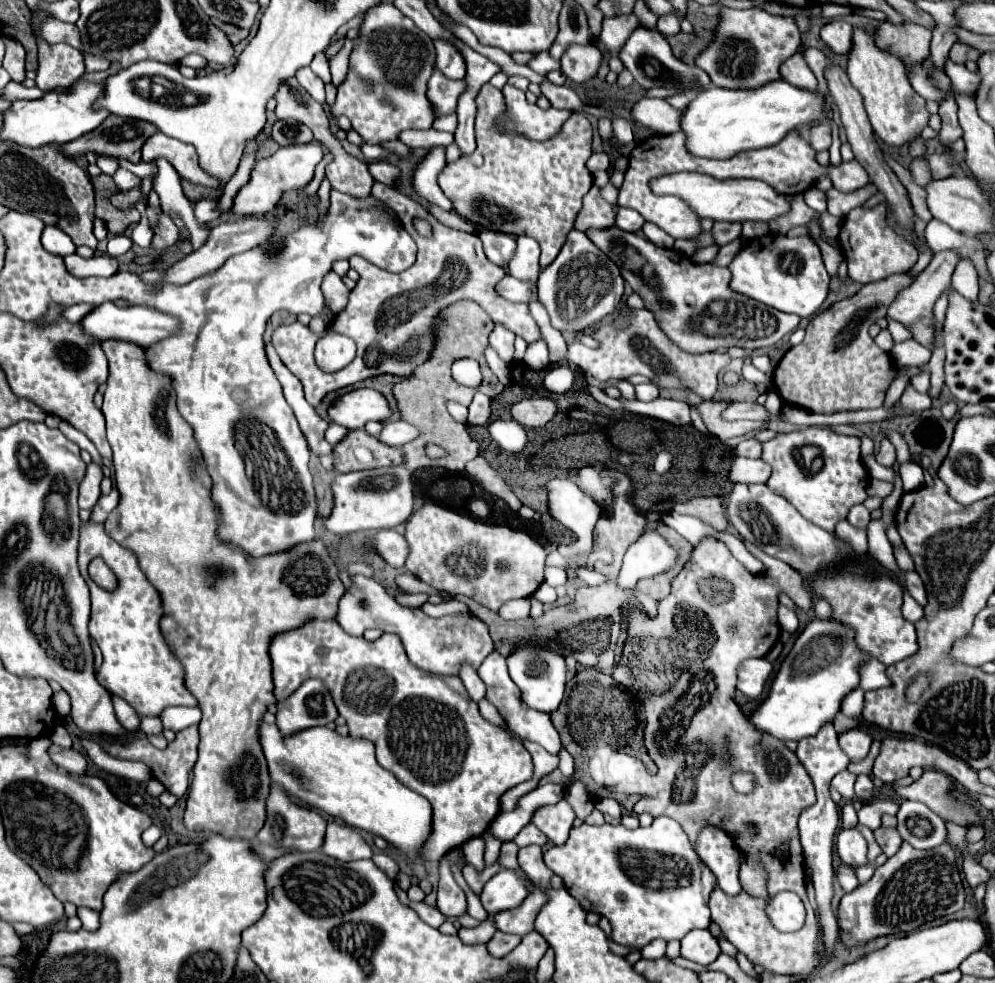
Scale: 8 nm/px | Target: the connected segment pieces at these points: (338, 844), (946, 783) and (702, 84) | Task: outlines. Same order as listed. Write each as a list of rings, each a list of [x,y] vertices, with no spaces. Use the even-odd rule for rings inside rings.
[[[333,820],[327,824],[327,832],[325,832],[321,850],[327,856],[331,856],[335,860],[343,860],[343,862],[363,860],[363,858],[373,856],[371,846],[363,840],[363,836],[355,828],[333,822]]]
[[[927,770],[919,780],[905,788],[897,788],[895,794],[907,800],[919,800],[927,804],[933,812],[939,812],[943,820],[951,820],[955,824],[975,824],[979,816],[973,806],[965,804],[951,792],[951,778],[937,770]]]
[[[639,26],[631,32],[627,42],[619,50],[619,58],[621,58],[623,66],[633,74],[635,82],[641,84],[643,88],[655,88],[655,86],[671,88],[671,86],[675,86],[675,88],[679,88],[679,92],[691,92],[695,88],[707,88],[711,84],[707,72],[703,72],[697,66],[689,66],[689,64],[677,60],[671,54],[667,40],[657,30],[649,30],[643,26]]]

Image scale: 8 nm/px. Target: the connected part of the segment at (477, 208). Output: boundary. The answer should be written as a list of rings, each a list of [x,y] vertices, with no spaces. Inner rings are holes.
[[[491,84],[482,86],[477,96],[475,152],[447,164],[437,180],[451,200],[453,210],[475,226],[535,238],[541,246],[541,268],[547,268],[573,230],[581,210],[581,198],[593,184],[593,176],[587,170],[591,124],[581,112],[573,112],[555,136],[537,142],[517,132],[497,130],[497,116],[505,112],[507,106],[501,90]]]

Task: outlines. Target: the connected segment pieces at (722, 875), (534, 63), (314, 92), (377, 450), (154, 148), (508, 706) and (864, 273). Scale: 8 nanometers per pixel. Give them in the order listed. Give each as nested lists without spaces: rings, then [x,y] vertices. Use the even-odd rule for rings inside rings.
[[[705,826],[699,836],[695,850],[699,858],[711,868],[711,872],[717,876],[719,888],[729,894],[737,896],[741,892],[739,888],[739,850],[729,834],[725,834],[719,828]]]
[[[543,50],[543,52],[535,52],[533,58],[527,62],[527,66],[539,74],[547,74],[551,70],[557,70],[559,62],[549,54],[549,50]]]
[[[307,66],[307,68],[301,68],[301,70],[295,74],[295,78],[297,78],[299,84],[311,94],[311,98],[315,98],[319,104],[325,104],[325,88],[323,88],[323,82],[321,82],[319,76],[315,76],[315,74],[311,72],[309,66]]]
[[[351,430],[339,446],[333,448],[335,468],[339,472],[355,472],[381,466],[399,466],[405,462],[401,448],[383,444],[365,430]]]
[[[159,132],[151,136],[151,140],[147,140],[147,144],[143,146],[143,160],[155,160],[155,158],[169,160],[169,164],[175,166],[175,170],[179,172],[181,180],[215,188],[215,180],[211,180],[211,176],[207,176],[199,168],[195,148],[191,148],[191,144],[183,144],[181,140],[175,140]]]
[[[493,650],[485,660],[483,664],[479,666],[479,676],[481,680],[485,682],[487,686],[487,700],[491,704],[497,706],[499,714],[505,718],[505,722],[509,724],[509,728],[519,734],[521,738],[527,738],[531,742],[537,742],[541,744],[547,752],[551,754],[557,754],[561,750],[561,740],[559,740],[559,734],[555,730],[555,726],[551,724],[551,718],[547,712],[539,712],[539,710],[533,710],[529,706],[525,706],[521,700],[519,700],[519,688],[515,688],[515,682],[509,678],[509,672],[507,672],[507,664],[505,664],[505,658]]]
[[[879,204],[873,210],[855,208],[843,220],[841,234],[837,240],[849,264],[849,278],[859,284],[875,282],[895,272],[909,272],[917,262],[917,250],[905,240],[899,240],[899,236],[895,236],[895,232],[891,232],[891,228],[883,224],[885,214],[887,214],[887,206]]]

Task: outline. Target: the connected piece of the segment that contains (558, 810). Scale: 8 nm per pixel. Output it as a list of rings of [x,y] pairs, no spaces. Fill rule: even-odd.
[[[565,798],[559,800],[557,804],[537,808],[535,814],[533,814],[533,818],[531,818],[531,822],[533,822],[543,834],[547,834],[547,838],[549,838],[555,846],[561,846],[561,844],[567,842],[573,820],[575,820],[575,812],[573,812],[571,804],[569,804]]]

